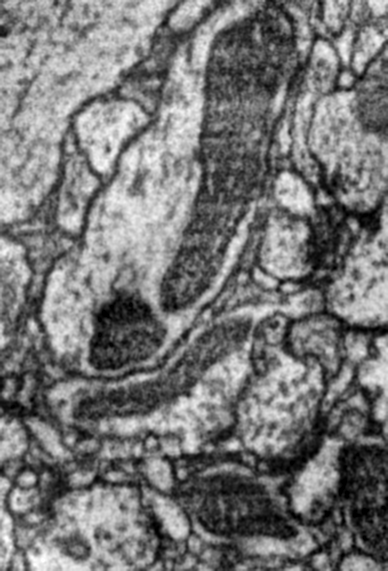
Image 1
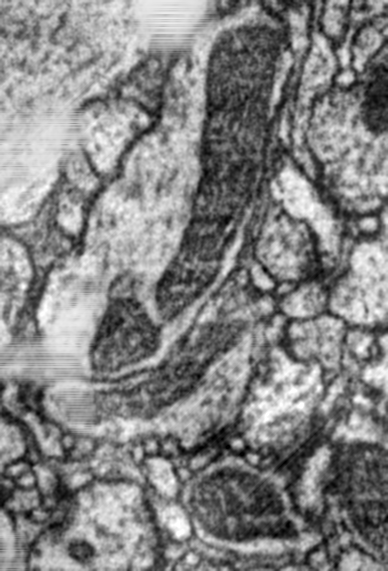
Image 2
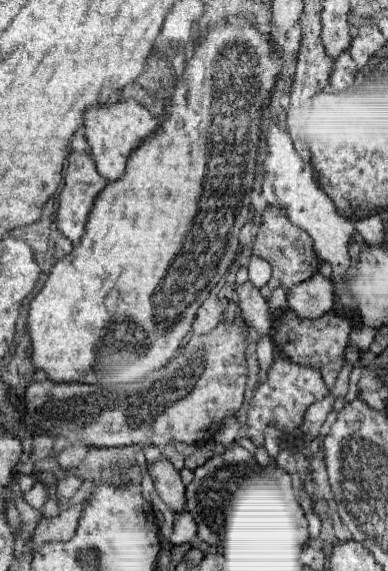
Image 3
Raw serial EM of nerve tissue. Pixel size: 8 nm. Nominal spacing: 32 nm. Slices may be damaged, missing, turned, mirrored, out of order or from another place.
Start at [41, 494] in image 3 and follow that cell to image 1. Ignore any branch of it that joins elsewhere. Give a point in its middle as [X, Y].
[21, 501]

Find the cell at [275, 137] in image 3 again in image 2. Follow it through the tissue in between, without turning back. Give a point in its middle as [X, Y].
[291, 189]

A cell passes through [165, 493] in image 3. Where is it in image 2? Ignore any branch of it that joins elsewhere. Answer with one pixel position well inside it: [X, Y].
[159, 471]

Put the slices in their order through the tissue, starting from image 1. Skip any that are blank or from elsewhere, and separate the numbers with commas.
1, 2, 3

